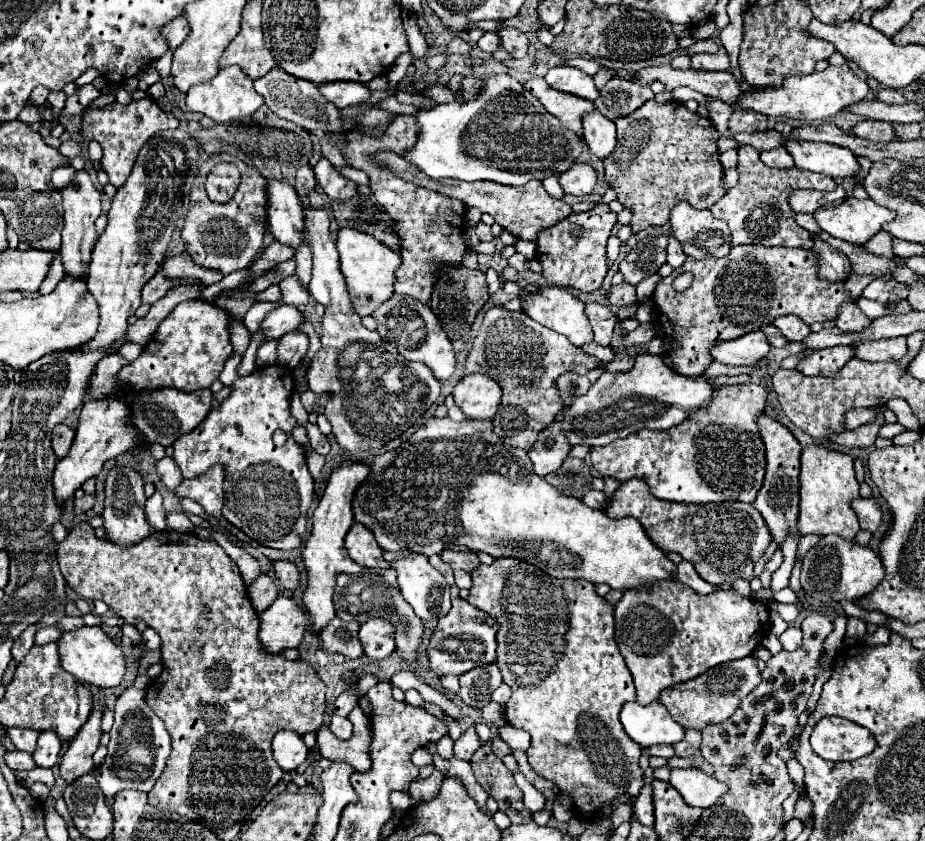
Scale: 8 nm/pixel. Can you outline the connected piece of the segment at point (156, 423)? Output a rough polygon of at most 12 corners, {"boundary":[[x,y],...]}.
{"boundary":[[212,391],[136,397],[148,443],[172,445],[212,411]]}

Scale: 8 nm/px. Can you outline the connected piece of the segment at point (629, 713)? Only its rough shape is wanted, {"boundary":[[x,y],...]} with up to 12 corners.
{"boundary":[[660,701],[626,703],[620,721],[642,747],[684,737]]}

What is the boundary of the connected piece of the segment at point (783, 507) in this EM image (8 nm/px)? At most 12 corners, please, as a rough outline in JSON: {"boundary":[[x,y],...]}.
{"boundary":[[758,417],[766,465],[754,507],[780,549],[798,531],[802,447]]}

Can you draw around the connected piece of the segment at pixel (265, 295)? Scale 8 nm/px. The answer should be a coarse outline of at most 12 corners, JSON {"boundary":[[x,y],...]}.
{"boundary":[[270,285],[266,291],[258,293],[258,301],[280,301],[280,287]]}

